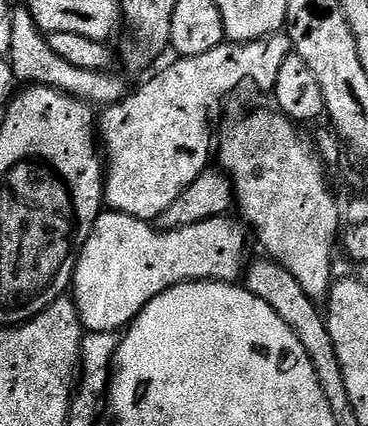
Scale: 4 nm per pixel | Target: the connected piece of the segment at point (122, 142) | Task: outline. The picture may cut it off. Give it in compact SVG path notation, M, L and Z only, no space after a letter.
M275 35L265 37L259 41L244 41L241 43L223 43L212 47L212 51L204 51L204 55L192 55L191 57L178 57L174 59L167 69L162 69L155 75L151 81L146 81L138 90L131 92L122 98L121 101L115 101L114 104L105 106L101 110L100 116L96 121L96 129L100 134L101 144L104 146L104 201L107 206L115 213L123 213L129 217L135 217L141 221L151 223L157 222L160 215L164 215L164 211L168 211L168 207L172 207L172 203L176 203L176 199L180 199L180 195L184 195L184 191L188 191L188 187L192 187L192 183L196 183L196 179L207 172L209 161L212 161L212 141L210 145L210 112L221 103L222 97L229 95L233 89L241 87L245 81L255 81L260 88L266 91L273 90L276 83L276 75L280 75L280 67L284 67L284 59L289 57L292 52L292 46L289 36Z

